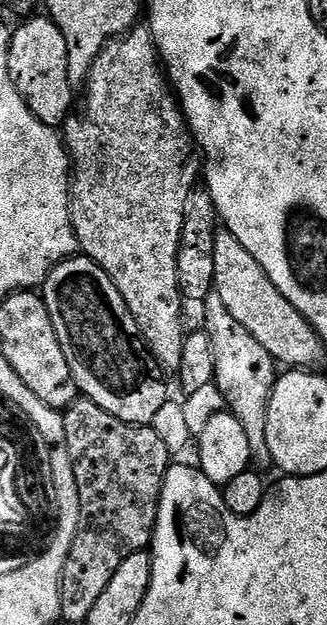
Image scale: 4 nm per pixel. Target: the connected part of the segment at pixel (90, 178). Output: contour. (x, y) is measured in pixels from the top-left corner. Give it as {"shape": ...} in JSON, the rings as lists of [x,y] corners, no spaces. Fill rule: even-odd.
{"shape":[[[139,25],[132,31],[126,32],[118,39],[113,39],[106,50],[101,51],[96,57],[96,61],[90,70],[84,84],[86,100],[81,100],[82,112],[71,113],[64,124],[64,142],[70,157],[72,174],[70,177],[70,220],[74,236],[78,239],[78,251],[91,259],[108,277],[112,277],[112,285],[120,289],[120,297],[124,297],[124,305],[128,305],[128,313],[132,313],[132,321],[142,334],[142,340],[146,342],[148,348],[154,355],[154,359],[163,372],[176,373],[180,369],[180,353],[184,353],[184,341],[186,335],[182,331],[182,305],[184,306],[183,295],[177,285],[177,250],[180,249],[181,230],[184,224],[184,207],[187,204],[189,195],[195,191],[197,181],[200,179],[200,152],[194,142],[193,135],[190,134],[190,127],[186,124],[186,117],[182,113],[182,108],[175,95],[173,86],[164,70],[163,64],[158,58],[158,48],[154,46],[153,39],[150,38],[150,28],[146,25]]]}

